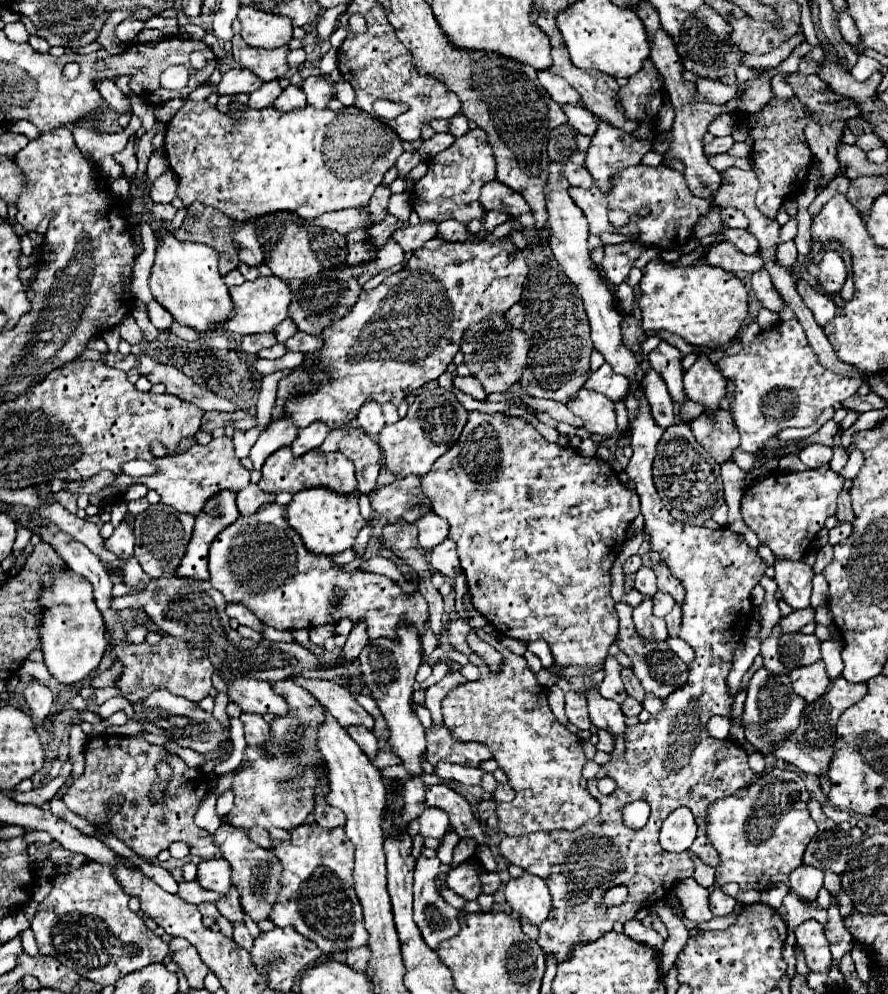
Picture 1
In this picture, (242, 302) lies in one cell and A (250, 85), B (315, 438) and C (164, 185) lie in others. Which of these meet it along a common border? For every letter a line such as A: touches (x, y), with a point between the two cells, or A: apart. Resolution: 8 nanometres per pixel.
A: apart
B: apart
C: apart

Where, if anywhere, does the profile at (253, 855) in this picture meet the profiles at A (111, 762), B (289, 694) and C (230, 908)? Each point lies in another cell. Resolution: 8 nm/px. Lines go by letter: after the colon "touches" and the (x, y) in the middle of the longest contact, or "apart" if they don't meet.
A: touches (218, 845)
B: touches (235, 825)
C: touches (239, 899)

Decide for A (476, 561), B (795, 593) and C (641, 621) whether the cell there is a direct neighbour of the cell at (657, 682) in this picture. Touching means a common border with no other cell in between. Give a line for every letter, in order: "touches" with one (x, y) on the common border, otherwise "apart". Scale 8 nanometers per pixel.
A: touches (618, 620)
B: apart
C: touches (642, 636)

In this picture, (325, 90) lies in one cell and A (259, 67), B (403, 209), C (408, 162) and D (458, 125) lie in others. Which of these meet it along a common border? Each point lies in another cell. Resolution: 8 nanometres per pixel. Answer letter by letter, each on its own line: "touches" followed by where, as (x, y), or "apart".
A: apart
B: apart
C: apart
D: apart

